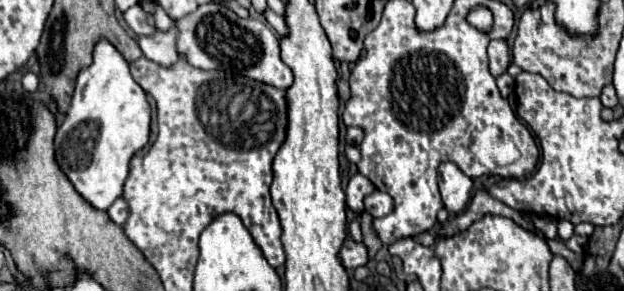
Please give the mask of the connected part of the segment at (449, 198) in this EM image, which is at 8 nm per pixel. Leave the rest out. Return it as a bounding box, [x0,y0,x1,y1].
[439,163,473,213]

